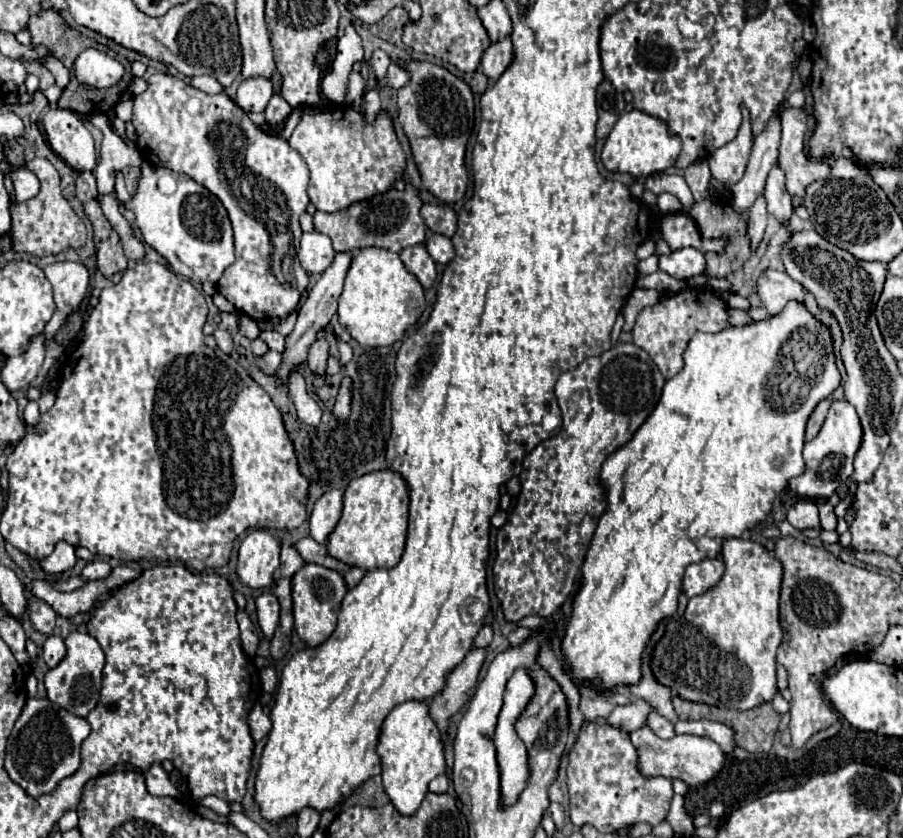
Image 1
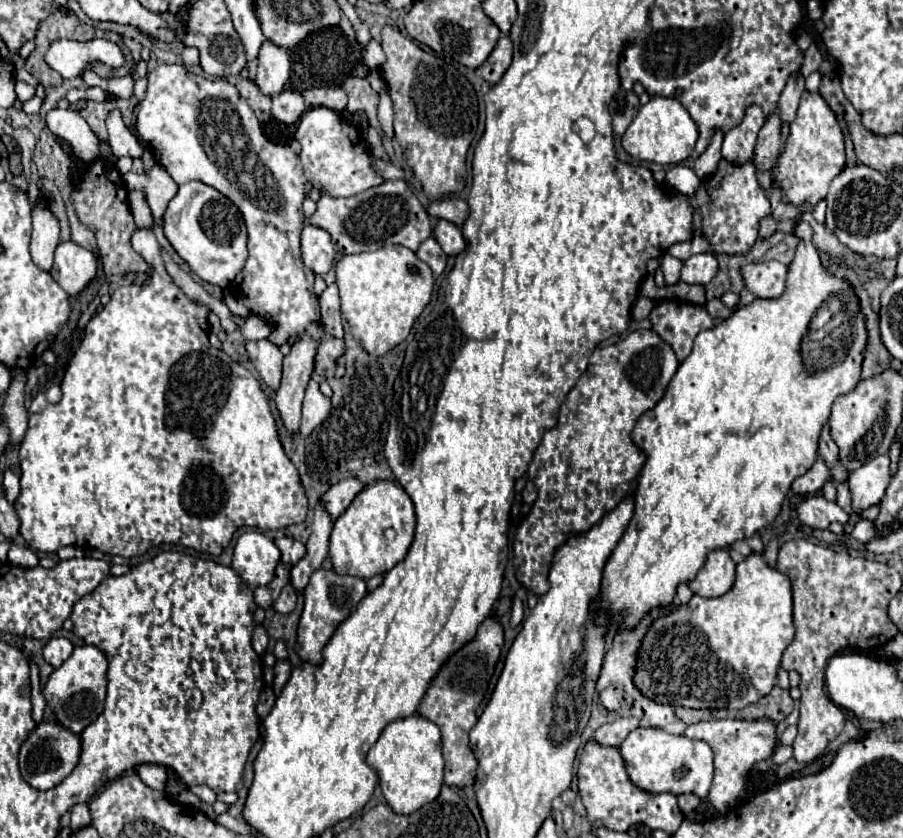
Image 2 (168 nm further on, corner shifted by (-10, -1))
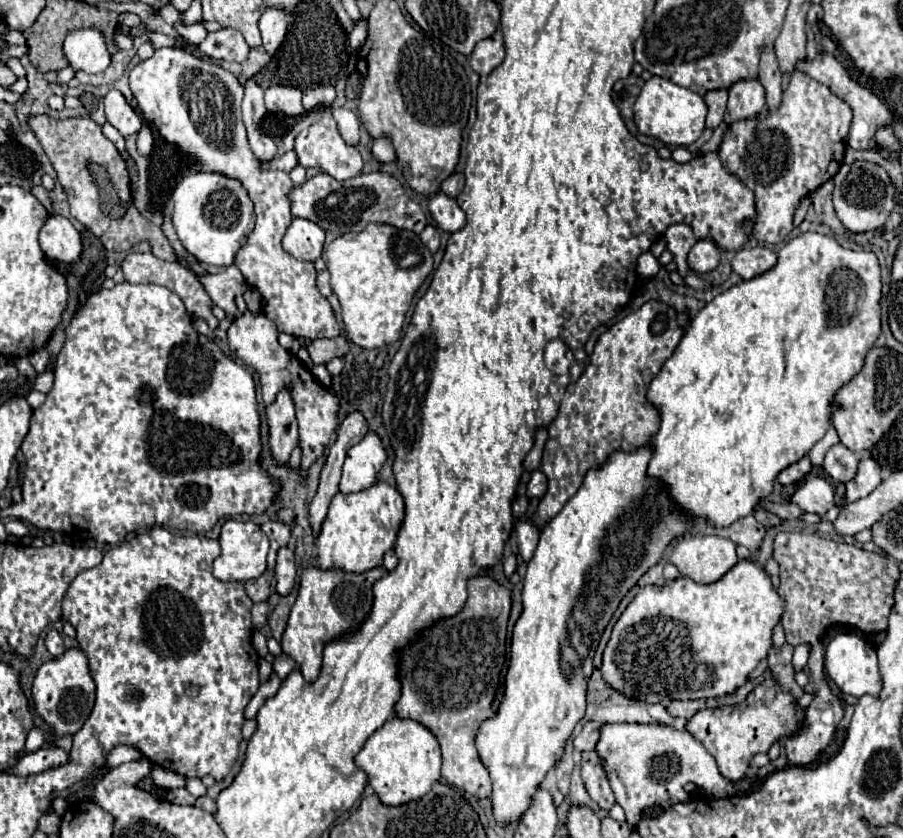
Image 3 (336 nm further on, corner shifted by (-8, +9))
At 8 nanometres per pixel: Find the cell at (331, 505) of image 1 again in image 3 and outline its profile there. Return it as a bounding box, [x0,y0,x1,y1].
[340,431,388,493]

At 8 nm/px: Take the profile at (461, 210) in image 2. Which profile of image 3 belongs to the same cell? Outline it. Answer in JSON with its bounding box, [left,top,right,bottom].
[442,173,464,197]

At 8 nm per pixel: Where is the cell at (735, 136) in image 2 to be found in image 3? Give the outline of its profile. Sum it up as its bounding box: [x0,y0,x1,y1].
[724,79,766,123]

